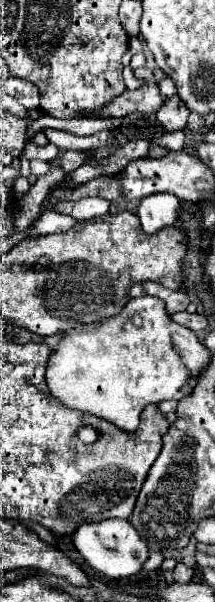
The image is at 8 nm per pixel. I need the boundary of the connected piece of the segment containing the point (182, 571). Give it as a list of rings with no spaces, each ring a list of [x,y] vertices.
[[[177,563],[175,569],[173,569],[173,581],[175,583],[189,583],[193,577],[193,569],[183,565],[183,563]]]

